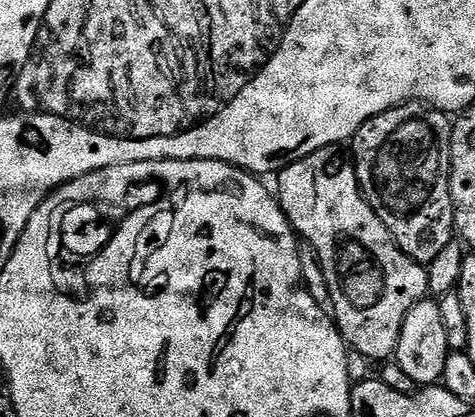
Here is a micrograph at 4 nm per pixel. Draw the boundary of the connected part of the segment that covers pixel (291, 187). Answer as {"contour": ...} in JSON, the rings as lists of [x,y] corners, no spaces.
{"contour":[[[338,146],[321,148],[283,168],[276,176],[276,199],[295,233],[318,256],[324,282],[330,291],[328,304],[332,309],[332,319],[342,333],[343,340],[353,351],[366,357],[367,361],[386,362],[397,353],[400,330],[408,310],[412,310],[412,306],[416,306],[427,295],[430,274],[423,265],[417,264],[398,249],[398,243],[362,195],[351,157],[347,153],[345,156],[342,151]]]}

